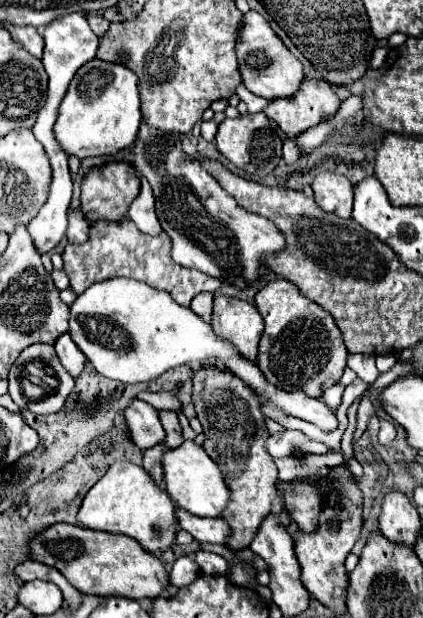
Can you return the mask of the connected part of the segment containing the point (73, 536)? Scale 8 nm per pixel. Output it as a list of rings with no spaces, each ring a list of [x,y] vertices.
[[[57,523],[31,539],[31,559],[55,565],[83,595],[119,595],[127,599],[157,599],[171,587],[165,563],[127,535],[113,535],[79,525]]]

